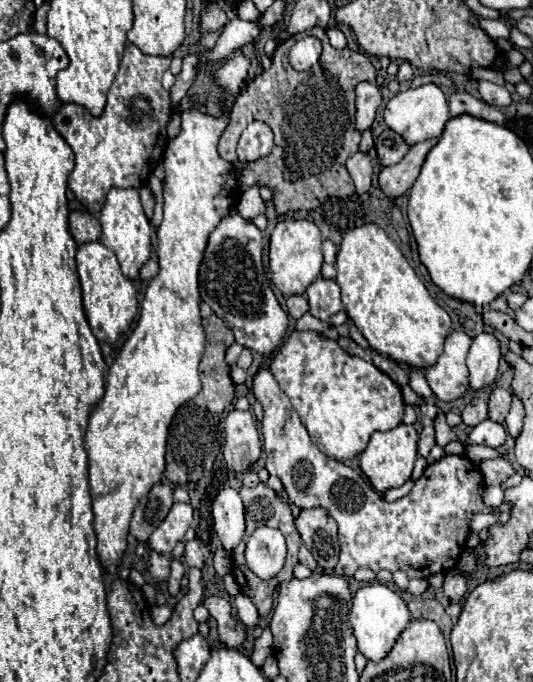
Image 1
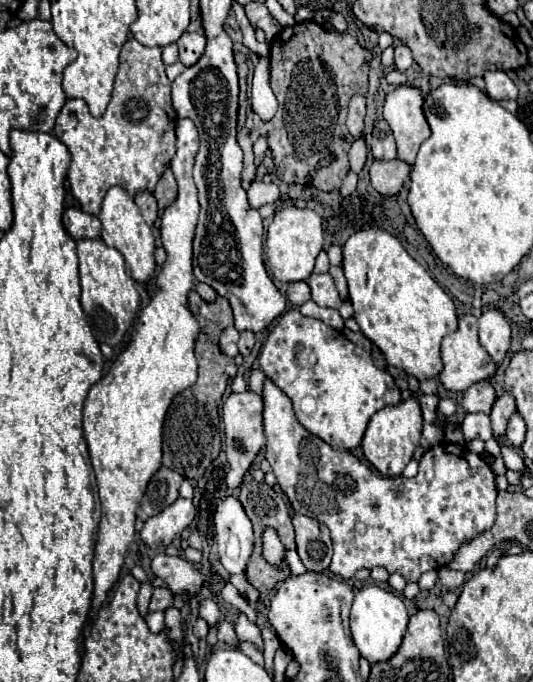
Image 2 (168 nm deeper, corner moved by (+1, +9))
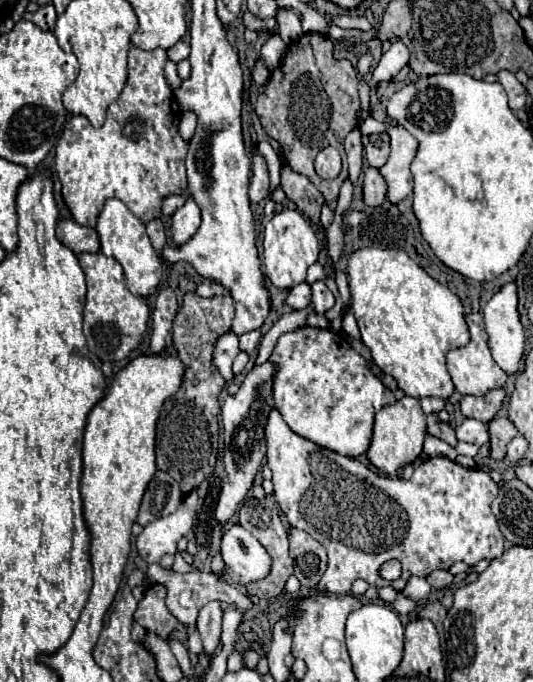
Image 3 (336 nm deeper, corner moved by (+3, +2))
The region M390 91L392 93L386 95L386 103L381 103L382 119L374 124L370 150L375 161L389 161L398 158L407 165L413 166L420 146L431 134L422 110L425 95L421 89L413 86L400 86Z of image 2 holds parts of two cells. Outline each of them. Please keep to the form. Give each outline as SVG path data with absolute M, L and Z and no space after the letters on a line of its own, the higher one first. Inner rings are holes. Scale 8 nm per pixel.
M400 86L390 89L382 105L382 120L388 123L397 148L397 158L413 166L420 146L431 134L424 117L421 89Z
M382 120L374 124L372 142L369 145L375 161L389 161L397 158L394 136L388 123Z

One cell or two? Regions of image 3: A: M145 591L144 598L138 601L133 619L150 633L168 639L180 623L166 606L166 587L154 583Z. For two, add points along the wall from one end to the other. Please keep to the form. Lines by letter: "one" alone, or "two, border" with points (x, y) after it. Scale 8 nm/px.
A: one

